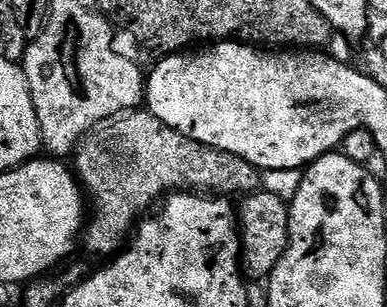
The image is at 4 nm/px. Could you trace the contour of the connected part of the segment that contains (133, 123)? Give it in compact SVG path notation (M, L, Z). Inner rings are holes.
M145 108L127 110L115 118L96 122L78 142L77 149L71 155L71 166L91 207L83 227L83 246L85 242L85 250L89 254L109 254L105 256L116 255L134 233L139 219L148 215L166 196L174 192L206 196L248 196L260 187L262 175L262 171L243 160L243 156L199 144L175 128L163 124L163 120Z

